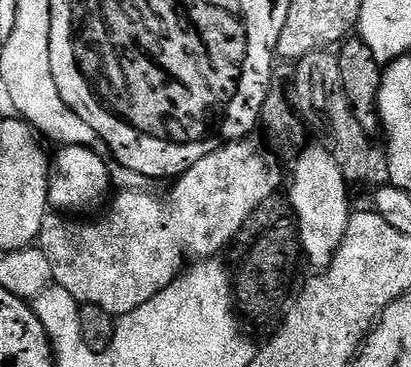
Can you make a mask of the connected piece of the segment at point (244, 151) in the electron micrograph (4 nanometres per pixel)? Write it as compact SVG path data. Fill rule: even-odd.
M248 139L239 140L222 144L211 154L207 154L207 158L203 158L199 162L195 162L186 172L176 177L173 189L169 192L166 200L160 200L157 196L152 196L146 190L121 190L116 194L113 205L109 208L109 213L102 220L97 220L94 224L84 224L84 219L70 218L65 214L47 214L43 218L43 226L39 237L39 247L43 254L47 254L47 262L51 262L51 274L53 275L53 284L61 287L71 299L77 300L78 305L90 304L91 306L99 306L103 310L107 310L113 317L120 318L125 316L131 310L139 310L139 306L143 306L143 302L151 302L151 298L155 298L155 294L159 294L159 290L167 290L167 286L171 286L171 282L176 280L187 267L185 259L188 256L197 256L193 258L213 258L218 255L217 251L232 238L233 235L240 233L245 227L247 218L251 214L251 210L255 210L255 206L259 206L259 202L263 202L267 198L271 198L278 191L277 188L281 184L281 172L256 148L255 145L249 144Z

